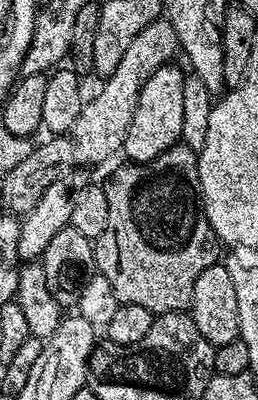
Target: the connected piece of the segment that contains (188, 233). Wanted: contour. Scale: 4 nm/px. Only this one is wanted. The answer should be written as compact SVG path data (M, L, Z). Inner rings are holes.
M177 142L174 147L145 164L124 162L109 178L108 184L103 185L108 217L106 230L94 244L94 268L110 281L120 303L146 306L146 310L153 314L191 309L198 274L217 263L218 241L198 199L197 155L192 148Z

